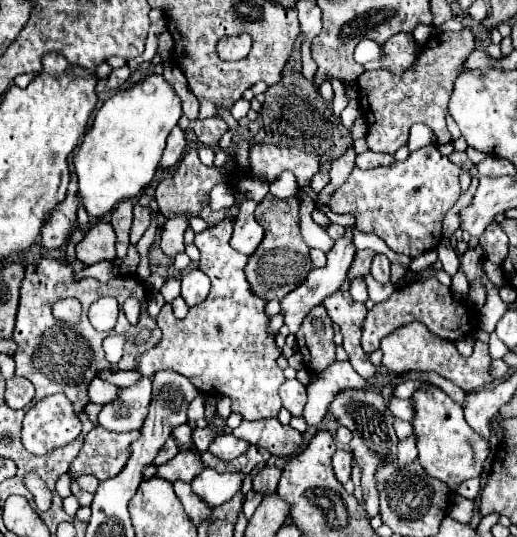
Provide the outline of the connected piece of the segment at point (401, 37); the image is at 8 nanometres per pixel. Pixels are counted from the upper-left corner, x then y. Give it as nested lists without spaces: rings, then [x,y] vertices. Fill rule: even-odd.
[[[398,33],[390,37],[382,45],[382,49],[386,53],[386,59],[370,61],[364,65],[366,69],[392,69],[392,73],[400,73],[406,71],[408,65],[414,63],[418,57],[418,43],[408,33]]]

